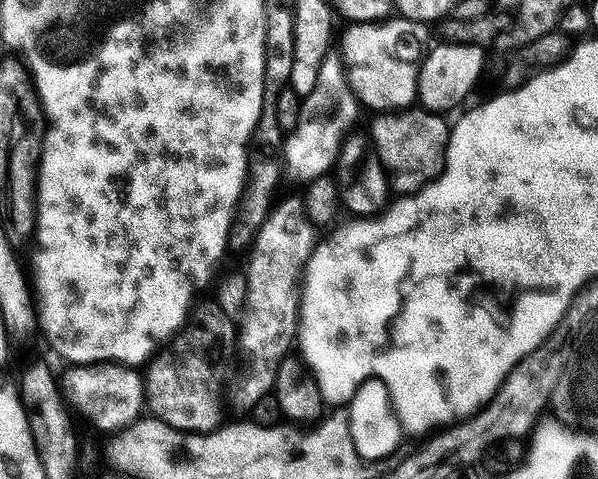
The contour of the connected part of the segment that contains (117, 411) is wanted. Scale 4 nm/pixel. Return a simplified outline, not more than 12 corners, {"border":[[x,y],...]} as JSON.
{"border":[[73,365],[68,402],[105,435],[146,408],[136,368]]}

